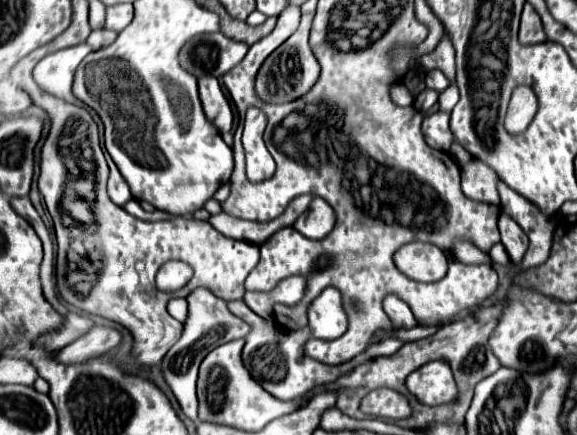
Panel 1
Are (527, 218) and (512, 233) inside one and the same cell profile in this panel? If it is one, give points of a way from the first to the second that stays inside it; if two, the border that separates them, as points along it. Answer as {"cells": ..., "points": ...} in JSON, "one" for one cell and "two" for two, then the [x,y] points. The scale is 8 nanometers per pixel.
{"cells":"two","points":[[502,212],[508,213],[508,216],[511,216],[518,223],[518,226],[524,230],[529,240],[529,246],[523,262],[520,265],[513,266]]}

